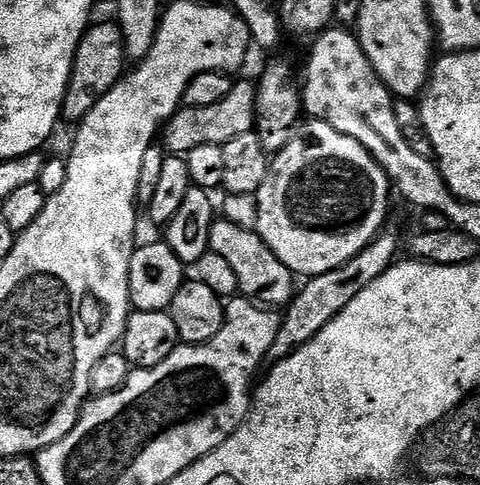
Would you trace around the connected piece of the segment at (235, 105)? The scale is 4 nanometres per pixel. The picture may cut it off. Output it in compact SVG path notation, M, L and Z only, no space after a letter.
M237 80L226 99L213 103L211 107L180 107L164 129L163 148L172 155L186 155L194 147L225 145L237 135L253 132L256 123L256 85Z

